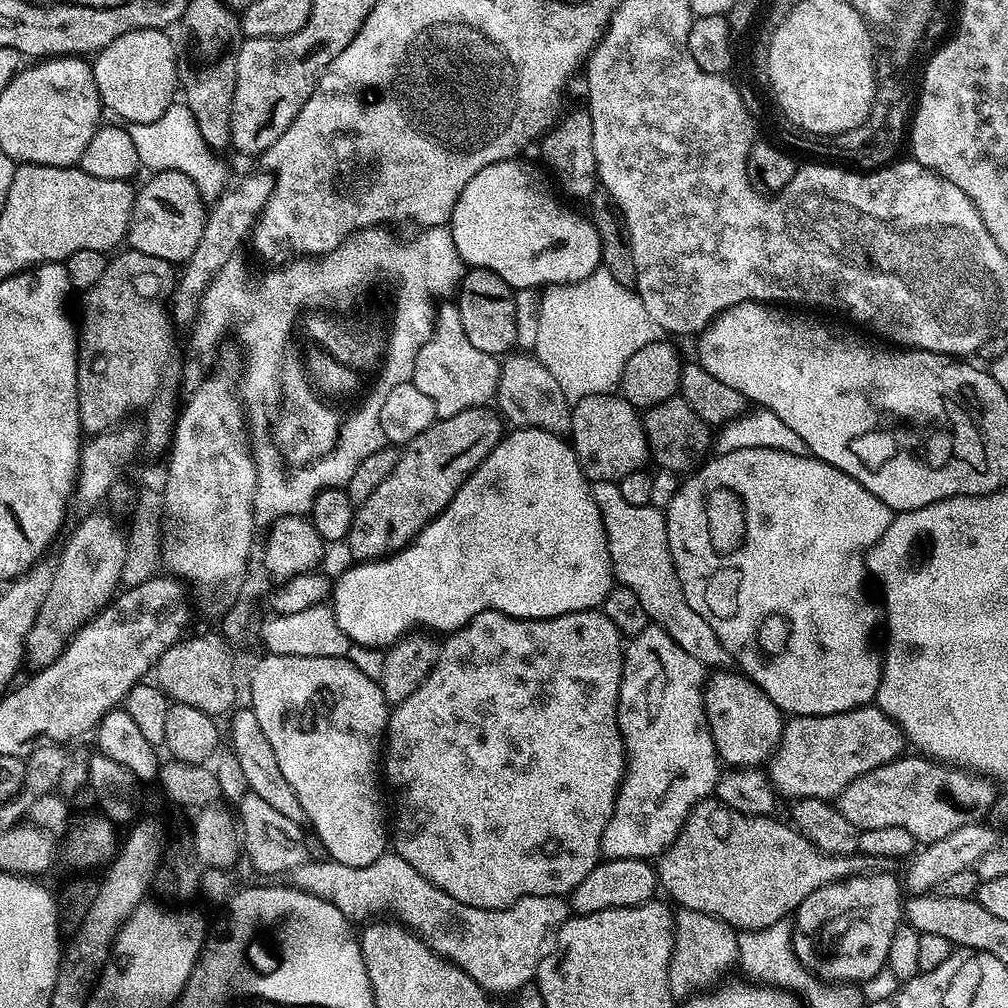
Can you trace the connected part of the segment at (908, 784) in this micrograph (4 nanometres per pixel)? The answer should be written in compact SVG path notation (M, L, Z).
M905 754L856 778L840 792L835 806L842 818L860 832L902 826L902 830L914 834L914 838L925 845L946 838L946 834L954 834L954 830L973 823L977 817L987 817L997 795L997 785L987 776L942 764L923 754Z

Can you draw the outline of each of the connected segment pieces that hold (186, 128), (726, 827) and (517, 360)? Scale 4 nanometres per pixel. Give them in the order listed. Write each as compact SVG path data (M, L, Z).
M174 102L167 108L162 117L150 123L132 123L127 125L130 138L137 147L138 158L143 169L158 173L166 170L177 170L194 182L199 194L206 202L214 202L220 198L230 184L228 168L217 157L213 149L206 146L206 142L195 125L194 114L190 113L188 105Z
M715 798L703 800L688 815L672 845L660 853L659 887L668 891L667 899L673 905L710 914L740 932L757 932L766 926L774 926L780 920L788 920L796 908L802 906L802 902L806 902L814 890L822 890L822 886L849 880L851 876L889 871L890 862L886 858L863 854L831 856L819 852L791 823L783 824L776 819L772 816L747 816L726 807Z
M509 355L500 366L494 404L501 417L512 426L541 428L556 436L571 433L572 404L566 394L562 394L562 386L558 386L554 374L550 374L550 370L546 370L546 366L542 366L542 362L535 355L516 355Z

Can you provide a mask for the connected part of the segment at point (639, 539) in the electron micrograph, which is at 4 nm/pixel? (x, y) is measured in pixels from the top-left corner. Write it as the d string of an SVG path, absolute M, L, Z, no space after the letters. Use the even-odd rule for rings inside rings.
M597 480L592 484L592 497L598 506L598 514L602 516L602 526L606 530L606 542L610 552L613 577L623 587L634 590L638 594L638 602L646 606L649 621L655 627L666 630L686 654L694 654L698 662L709 669L720 670L729 663L727 650L718 642L718 634L710 630L710 622L702 618L686 602L686 594L678 582L676 567L670 554L670 546L666 538L666 522L664 512L659 508L646 506L630 506L626 498L622 498L619 483L610 480Z

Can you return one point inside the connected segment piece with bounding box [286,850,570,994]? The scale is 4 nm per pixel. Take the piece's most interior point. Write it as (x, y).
(499, 949)

